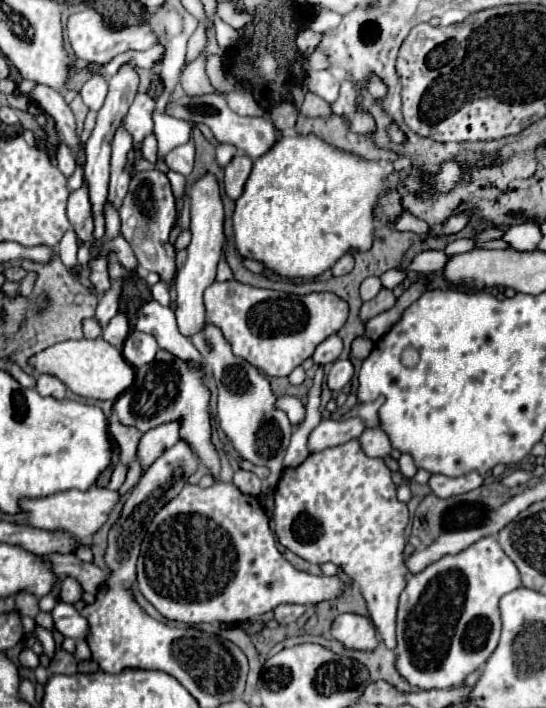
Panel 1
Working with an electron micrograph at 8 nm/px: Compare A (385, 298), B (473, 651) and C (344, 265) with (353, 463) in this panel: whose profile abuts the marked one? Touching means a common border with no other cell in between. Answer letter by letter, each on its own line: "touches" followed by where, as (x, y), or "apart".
A: apart
B: touches (396, 612)
C: apart

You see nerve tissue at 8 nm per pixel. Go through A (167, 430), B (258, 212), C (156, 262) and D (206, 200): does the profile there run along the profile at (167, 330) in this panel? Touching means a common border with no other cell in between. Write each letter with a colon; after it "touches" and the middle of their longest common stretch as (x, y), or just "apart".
A: apart
B: apart
C: apart
D: touches (177, 325)

